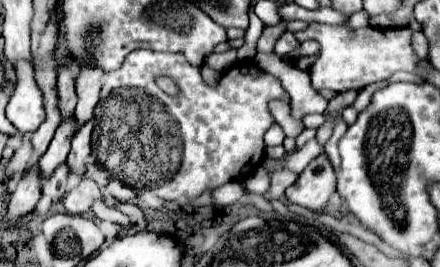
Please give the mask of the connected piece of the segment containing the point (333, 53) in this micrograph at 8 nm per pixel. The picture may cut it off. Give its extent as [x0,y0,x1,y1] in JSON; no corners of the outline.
[294,23,418,93]

